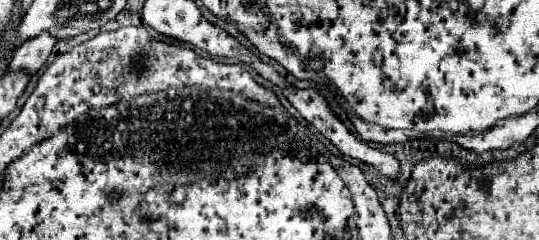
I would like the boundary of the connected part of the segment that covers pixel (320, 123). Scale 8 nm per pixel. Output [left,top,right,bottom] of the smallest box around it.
[251,56,400,183]

